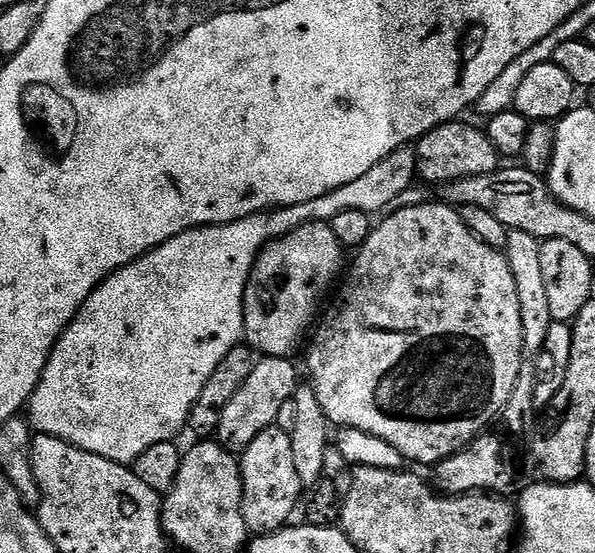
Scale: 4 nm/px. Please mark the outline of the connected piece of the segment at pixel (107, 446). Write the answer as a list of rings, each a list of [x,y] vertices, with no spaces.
[[[416,148],[396,149],[391,155],[387,155],[387,159],[375,163],[375,167],[371,167],[371,171],[367,171],[367,175],[359,175],[359,179],[355,179],[355,183],[347,183],[335,191],[327,191],[327,195],[319,195],[319,199],[307,199],[307,203],[284,205],[282,209],[266,209],[264,213],[252,213],[226,225],[201,225],[198,229],[188,229],[175,235],[175,239],[167,239],[167,243],[155,247],[151,252],[143,254],[139,259],[135,259],[129,265],[115,271],[83,303],[81,310],[74,315],[72,323],[63,330],[60,339],[49,353],[49,361],[45,365],[43,375],[35,387],[33,396],[29,398],[27,406],[27,420],[33,428],[34,434],[42,433],[51,435],[55,439],[63,439],[83,451],[91,451],[91,455],[103,455],[103,459],[111,459],[115,463],[128,466],[132,466],[133,461],[139,459],[139,455],[143,455],[143,451],[147,451],[147,447],[155,447],[155,443],[173,441],[176,438],[176,433],[188,426],[191,407],[197,405],[199,391],[203,391],[203,387],[207,387],[207,379],[211,379],[215,367],[219,367],[219,363],[223,363],[223,359],[226,357],[227,351],[231,351],[231,347],[242,344],[245,336],[245,288],[247,279],[253,270],[253,264],[257,262],[257,257],[261,253],[261,248],[276,237],[282,237],[295,231],[300,225],[316,221],[331,223],[335,219],[335,215],[340,215],[343,211],[363,211],[370,215],[380,214],[381,209],[386,207],[387,203],[392,202],[403,191],[414,188],[417,180]]]

